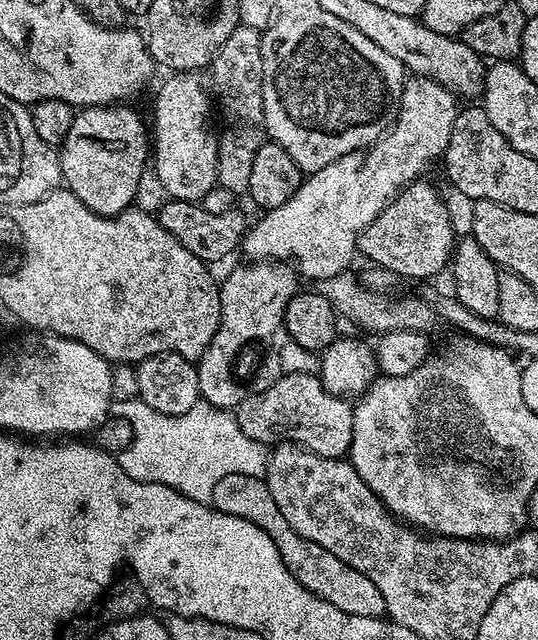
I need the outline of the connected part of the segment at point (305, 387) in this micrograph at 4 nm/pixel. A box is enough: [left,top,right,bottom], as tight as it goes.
[236,372,354,458]

